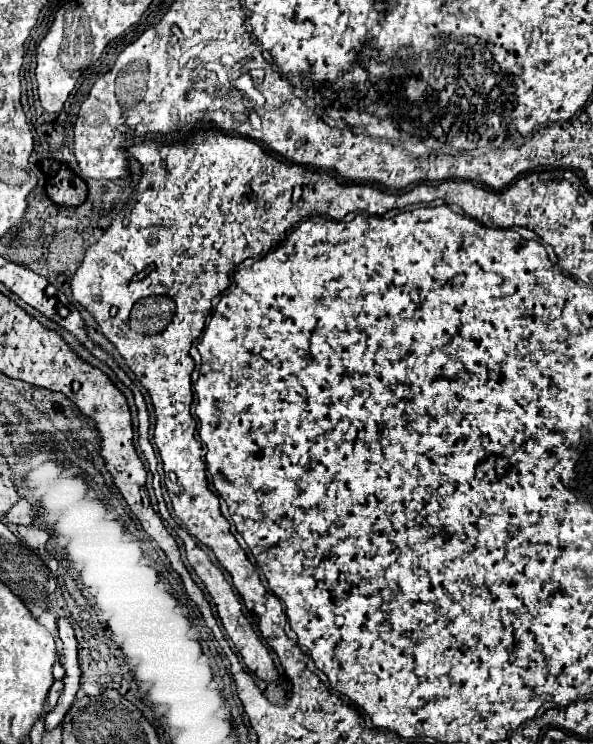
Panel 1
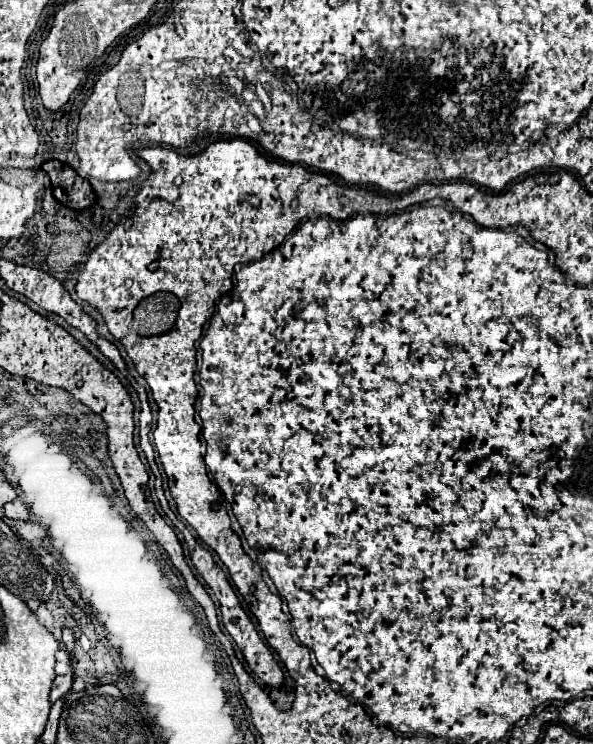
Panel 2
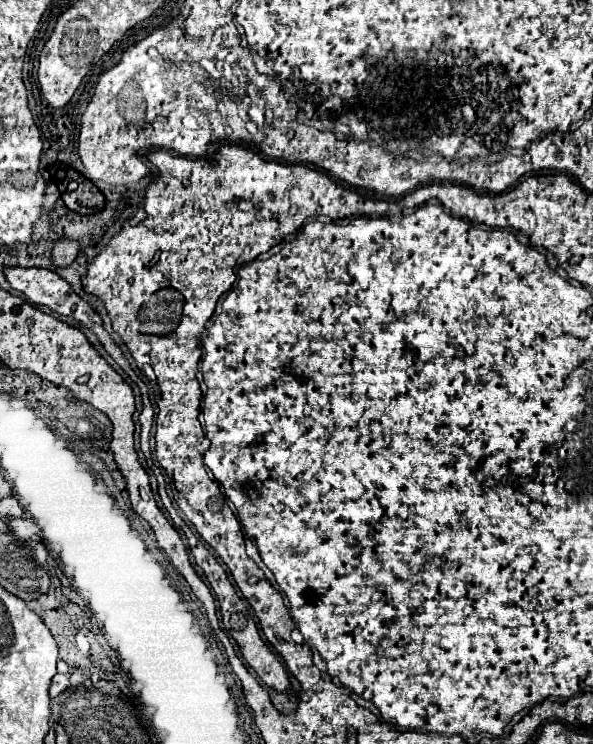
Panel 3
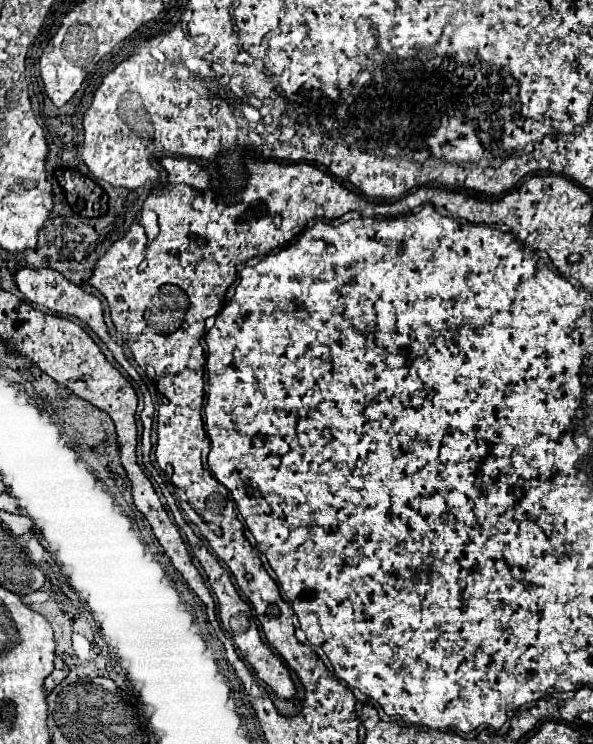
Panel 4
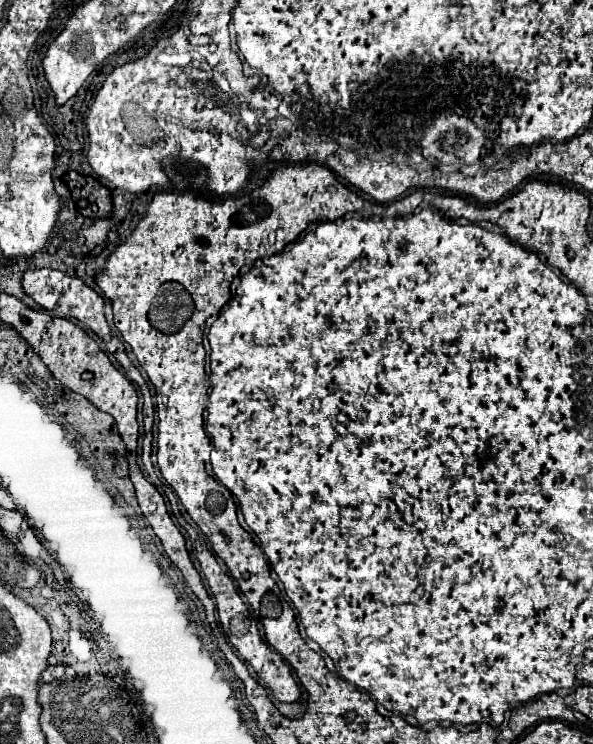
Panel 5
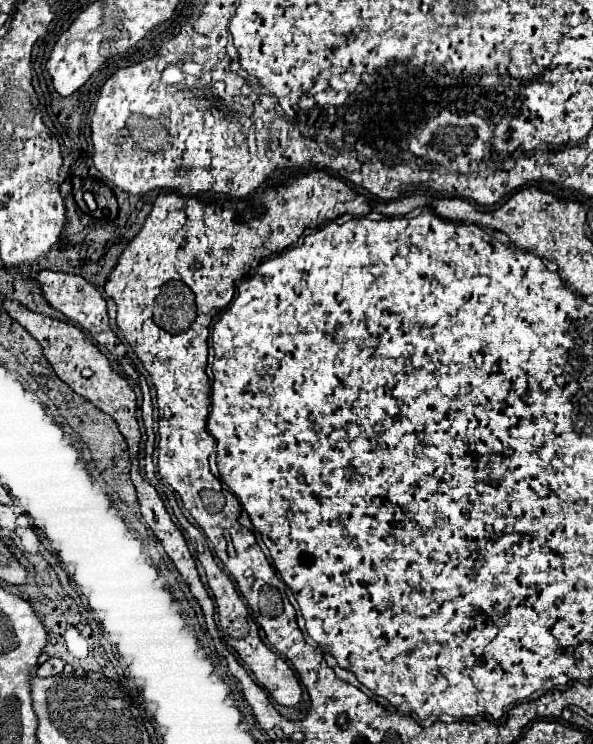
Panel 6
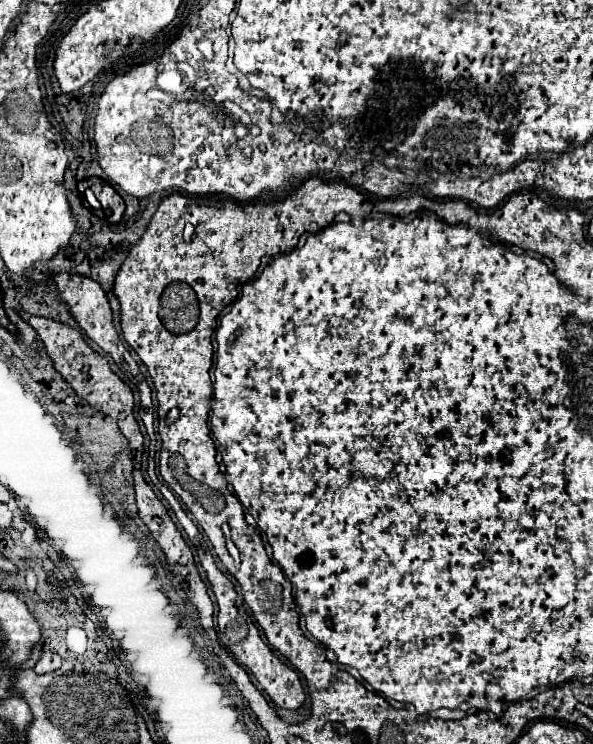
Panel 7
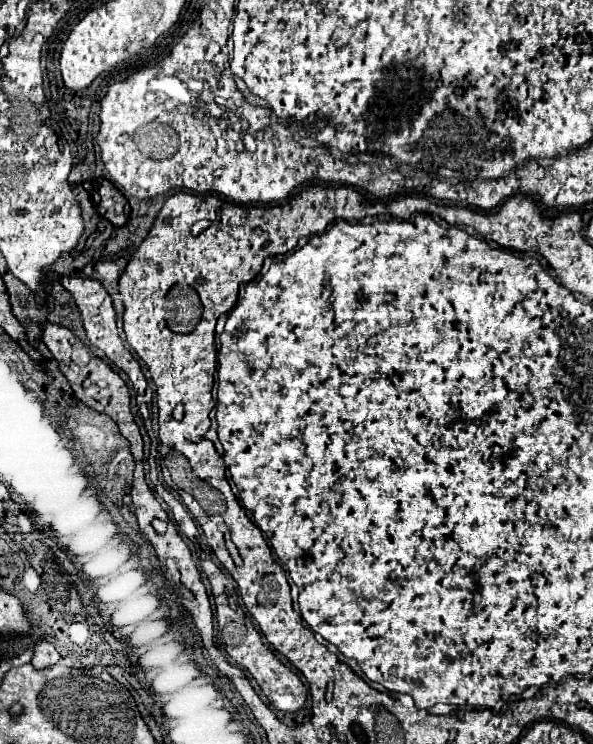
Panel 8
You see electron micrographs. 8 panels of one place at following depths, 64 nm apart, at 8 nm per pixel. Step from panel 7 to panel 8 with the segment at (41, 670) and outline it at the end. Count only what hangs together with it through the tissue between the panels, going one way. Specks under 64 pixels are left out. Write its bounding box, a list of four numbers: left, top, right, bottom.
[32,640,62,670]

